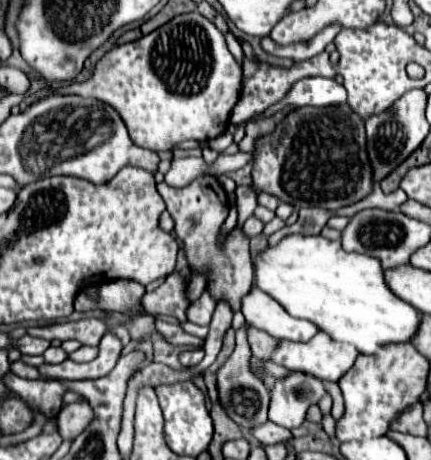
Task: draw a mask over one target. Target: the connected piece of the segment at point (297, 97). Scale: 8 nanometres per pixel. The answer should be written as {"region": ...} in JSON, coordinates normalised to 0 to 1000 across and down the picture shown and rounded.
{"region":[[[705,167],[677,185],[668,207],[650,224],[622,233],[613,246],[585,254],[580,263],[631,254],[668,228],[761,233],[761,228],[789,228],[789,224],[803,224],[803,198],[789,180],[780,180],[775,172],[761,172],[761,167]]]}

